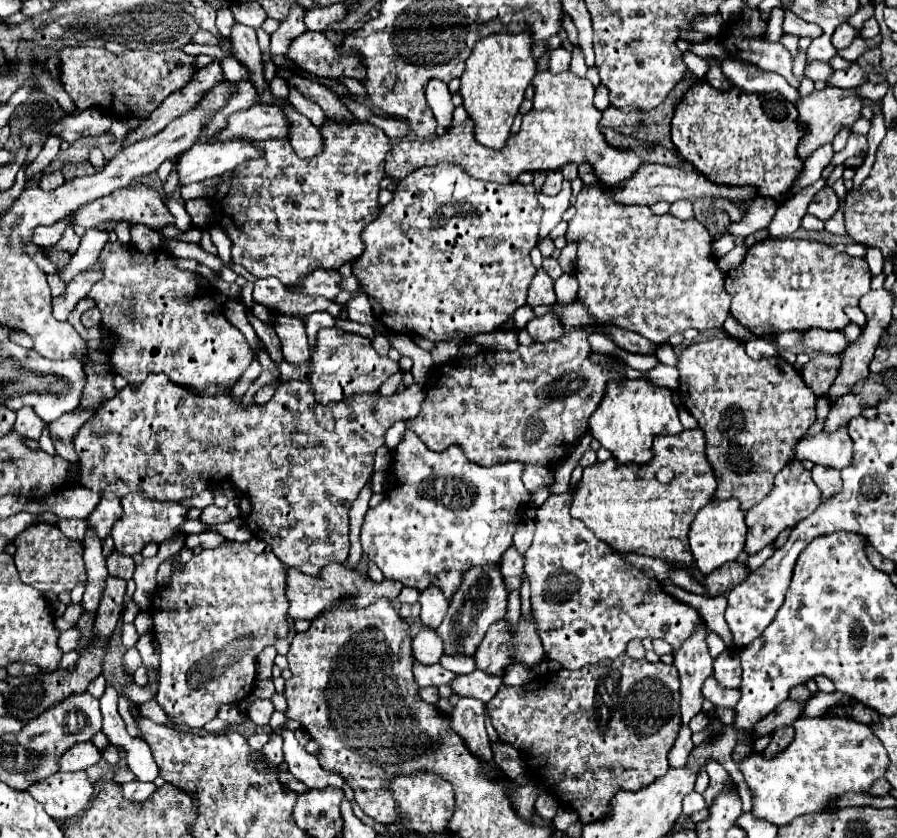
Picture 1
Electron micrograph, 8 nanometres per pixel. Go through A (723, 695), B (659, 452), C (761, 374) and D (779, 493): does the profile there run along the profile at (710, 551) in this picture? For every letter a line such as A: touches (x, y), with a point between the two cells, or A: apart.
A: apart
B: touches (689, 528)
C: touches (733, 497)
D: touches (746, 530)

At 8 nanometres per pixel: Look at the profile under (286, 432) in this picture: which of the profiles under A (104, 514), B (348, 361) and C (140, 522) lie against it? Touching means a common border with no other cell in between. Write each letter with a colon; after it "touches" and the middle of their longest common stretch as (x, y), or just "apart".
A: touches (111, 491)
B: touches (317, 400)
C: touches (150, 497)

